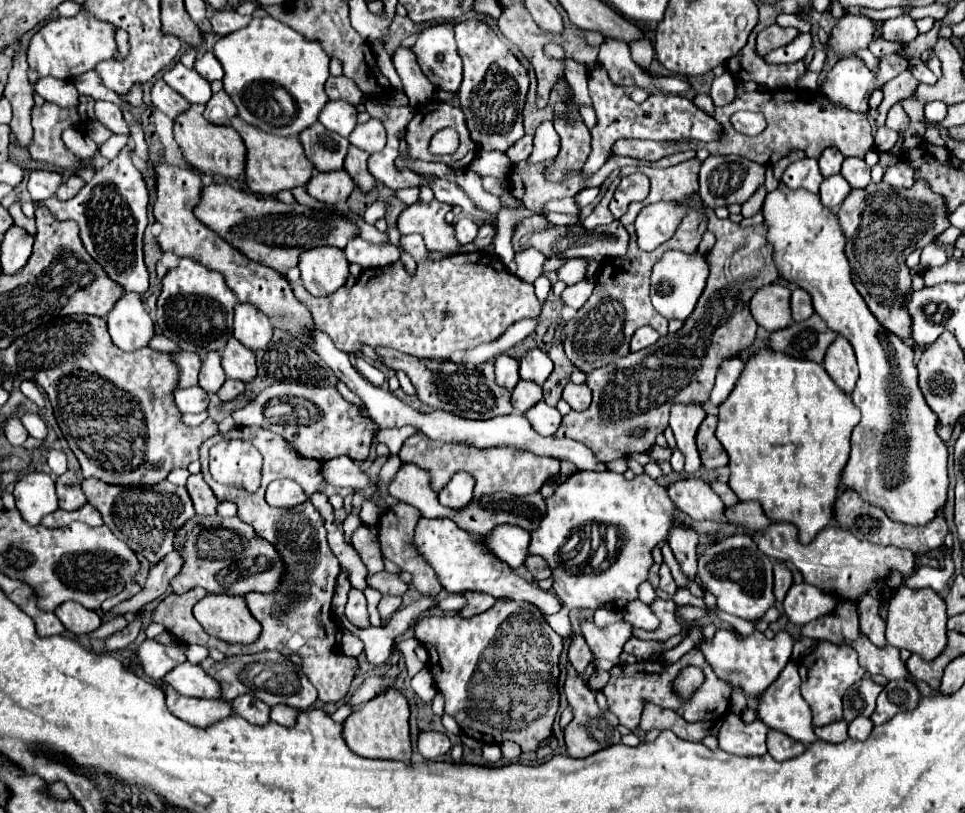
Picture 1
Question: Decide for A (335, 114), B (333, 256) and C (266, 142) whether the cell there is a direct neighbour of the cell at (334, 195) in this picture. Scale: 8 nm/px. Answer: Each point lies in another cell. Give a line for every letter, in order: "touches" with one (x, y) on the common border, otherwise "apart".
A: apart
B: apart
C: touches (310, 178)

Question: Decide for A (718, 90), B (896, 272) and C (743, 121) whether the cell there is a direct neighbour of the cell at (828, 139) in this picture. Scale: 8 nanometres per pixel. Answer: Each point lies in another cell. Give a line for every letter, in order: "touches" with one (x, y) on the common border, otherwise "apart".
A: touches (727, 104)
B: touches (861, 188)
C: touches (742, 132)

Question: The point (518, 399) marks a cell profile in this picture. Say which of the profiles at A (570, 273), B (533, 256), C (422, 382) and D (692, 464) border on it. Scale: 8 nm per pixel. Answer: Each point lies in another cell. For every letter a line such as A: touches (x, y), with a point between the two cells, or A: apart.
A: apart
B: apart
C: touches (510, 402)
D: apart

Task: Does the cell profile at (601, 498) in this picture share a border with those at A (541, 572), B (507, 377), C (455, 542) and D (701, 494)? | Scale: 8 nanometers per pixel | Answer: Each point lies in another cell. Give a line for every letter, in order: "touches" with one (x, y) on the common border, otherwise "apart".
A: touches (545, 561)
B: apart
C: touches (557, 596)
D: touches (686, 512)

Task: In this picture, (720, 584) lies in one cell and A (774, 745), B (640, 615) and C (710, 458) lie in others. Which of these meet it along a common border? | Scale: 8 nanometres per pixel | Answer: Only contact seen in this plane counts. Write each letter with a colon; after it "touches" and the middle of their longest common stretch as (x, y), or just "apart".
A: apart
B: apart
C: apart

